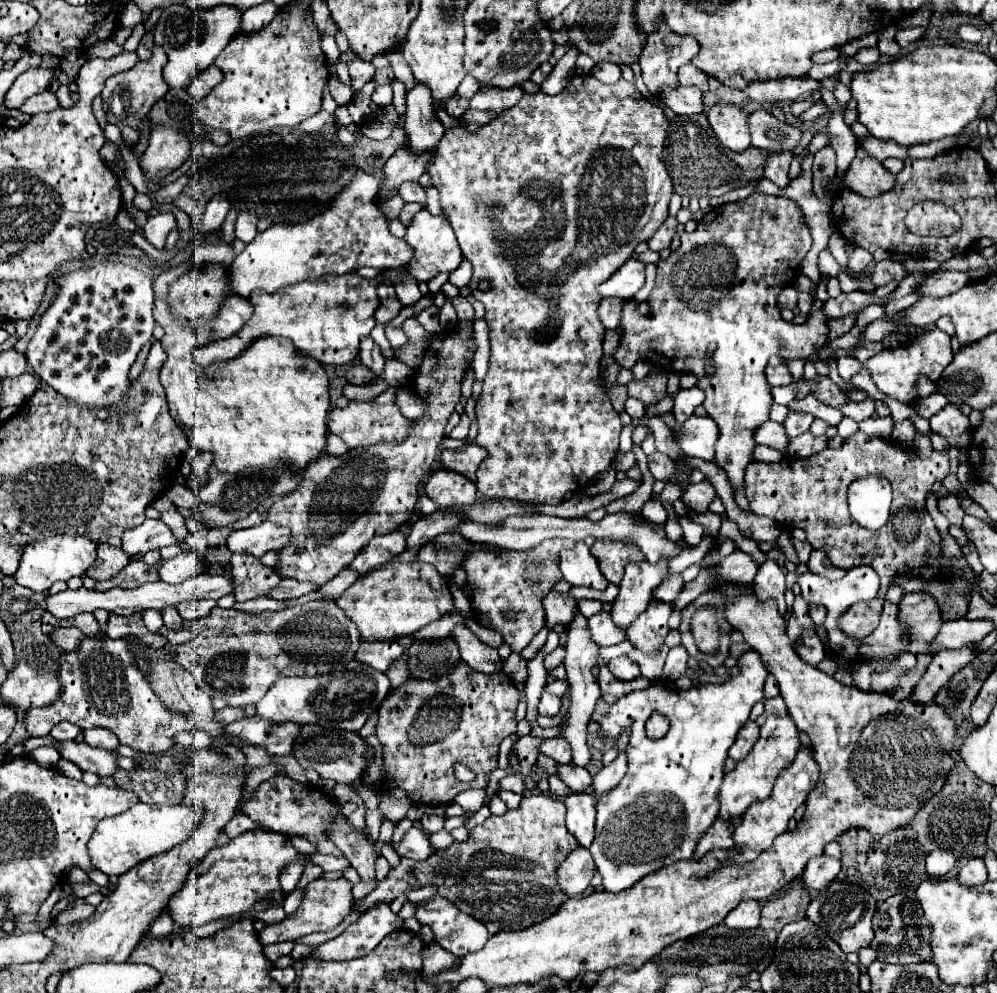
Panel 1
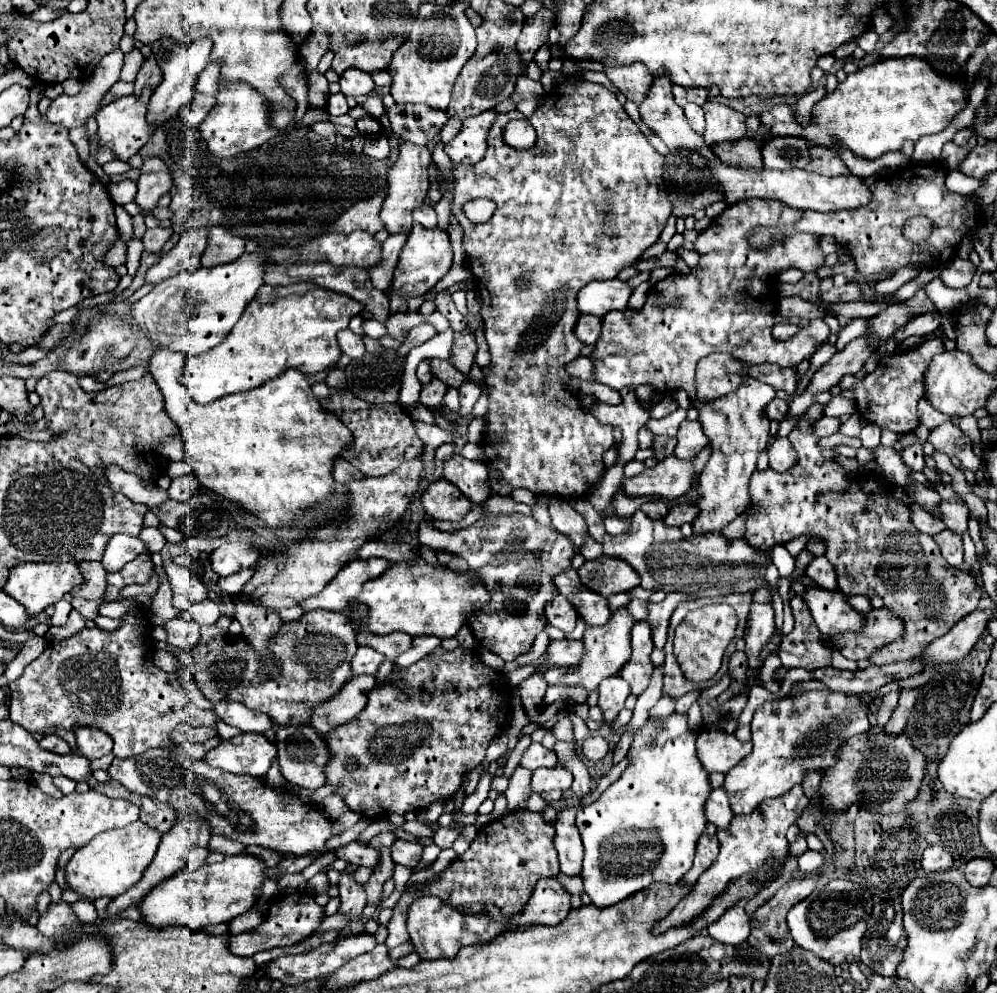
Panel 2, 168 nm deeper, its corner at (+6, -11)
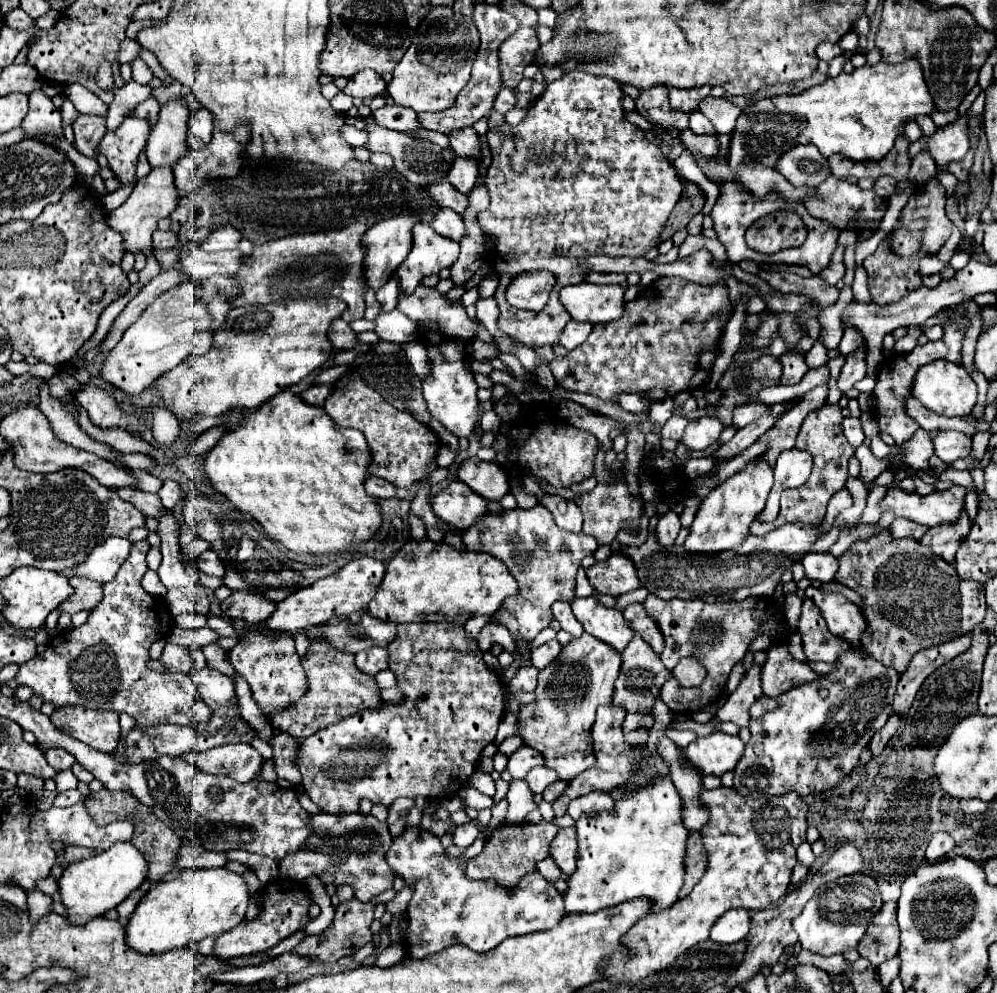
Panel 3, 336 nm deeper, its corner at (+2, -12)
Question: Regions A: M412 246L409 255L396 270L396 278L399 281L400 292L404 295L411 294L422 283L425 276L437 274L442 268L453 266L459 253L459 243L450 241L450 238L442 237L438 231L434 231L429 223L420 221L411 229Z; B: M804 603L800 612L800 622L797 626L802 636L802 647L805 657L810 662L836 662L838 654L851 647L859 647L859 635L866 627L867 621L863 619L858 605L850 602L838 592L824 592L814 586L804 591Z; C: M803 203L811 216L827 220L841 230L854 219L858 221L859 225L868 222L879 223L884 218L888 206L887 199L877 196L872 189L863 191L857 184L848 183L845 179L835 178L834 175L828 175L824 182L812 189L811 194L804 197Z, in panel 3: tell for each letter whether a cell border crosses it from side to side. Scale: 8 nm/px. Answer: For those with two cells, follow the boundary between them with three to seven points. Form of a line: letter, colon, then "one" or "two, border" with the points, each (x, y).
A: one
B: two, border (805, 598), (807, 597), (818, 608), (826, 627), (832, 633), (845, 637), (852, 646)
C: one

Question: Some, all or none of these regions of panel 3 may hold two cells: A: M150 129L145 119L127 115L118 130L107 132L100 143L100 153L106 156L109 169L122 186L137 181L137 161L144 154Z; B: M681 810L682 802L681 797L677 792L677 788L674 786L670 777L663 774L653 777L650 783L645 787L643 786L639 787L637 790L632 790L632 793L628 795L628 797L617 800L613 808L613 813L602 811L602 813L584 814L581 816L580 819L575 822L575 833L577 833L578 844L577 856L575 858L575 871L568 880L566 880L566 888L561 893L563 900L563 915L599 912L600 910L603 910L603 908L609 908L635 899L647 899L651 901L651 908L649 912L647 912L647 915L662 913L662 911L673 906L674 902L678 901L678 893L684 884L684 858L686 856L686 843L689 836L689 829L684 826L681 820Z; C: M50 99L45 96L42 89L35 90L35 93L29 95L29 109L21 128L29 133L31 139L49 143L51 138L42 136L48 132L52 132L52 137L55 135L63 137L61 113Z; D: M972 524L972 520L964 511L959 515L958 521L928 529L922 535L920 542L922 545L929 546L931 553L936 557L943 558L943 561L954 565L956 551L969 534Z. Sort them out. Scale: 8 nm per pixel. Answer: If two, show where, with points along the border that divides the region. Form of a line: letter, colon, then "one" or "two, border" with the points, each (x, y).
A: one
B: one
C: one
D: one

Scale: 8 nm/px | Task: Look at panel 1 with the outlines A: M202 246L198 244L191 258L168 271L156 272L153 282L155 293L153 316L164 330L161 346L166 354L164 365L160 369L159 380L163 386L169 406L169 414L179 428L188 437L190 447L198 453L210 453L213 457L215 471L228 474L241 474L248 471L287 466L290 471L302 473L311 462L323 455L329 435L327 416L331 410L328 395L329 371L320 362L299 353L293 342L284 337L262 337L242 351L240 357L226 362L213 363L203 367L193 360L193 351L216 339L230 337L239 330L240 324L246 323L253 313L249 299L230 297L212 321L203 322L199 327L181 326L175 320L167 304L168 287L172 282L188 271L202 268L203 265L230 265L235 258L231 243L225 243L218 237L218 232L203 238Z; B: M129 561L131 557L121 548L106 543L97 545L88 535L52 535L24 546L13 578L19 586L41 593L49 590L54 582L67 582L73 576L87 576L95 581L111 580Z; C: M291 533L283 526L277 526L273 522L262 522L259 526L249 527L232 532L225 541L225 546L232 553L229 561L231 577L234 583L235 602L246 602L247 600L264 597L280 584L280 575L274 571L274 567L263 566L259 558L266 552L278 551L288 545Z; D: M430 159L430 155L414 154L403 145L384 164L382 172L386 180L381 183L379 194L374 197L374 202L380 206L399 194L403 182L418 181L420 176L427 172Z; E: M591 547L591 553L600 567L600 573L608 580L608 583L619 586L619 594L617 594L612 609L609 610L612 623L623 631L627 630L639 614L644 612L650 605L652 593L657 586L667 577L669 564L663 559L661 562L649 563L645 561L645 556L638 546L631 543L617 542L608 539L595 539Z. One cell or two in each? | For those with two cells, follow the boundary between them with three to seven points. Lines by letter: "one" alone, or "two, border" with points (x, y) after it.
A: one
B: two, border (97, 545), (96, 557), (83, 575)
C: two, border (232, 553), (246, 553), (258, 558)
D: one
E: two, border (644, 561), (632, 562), (624, 570), (619, 585)

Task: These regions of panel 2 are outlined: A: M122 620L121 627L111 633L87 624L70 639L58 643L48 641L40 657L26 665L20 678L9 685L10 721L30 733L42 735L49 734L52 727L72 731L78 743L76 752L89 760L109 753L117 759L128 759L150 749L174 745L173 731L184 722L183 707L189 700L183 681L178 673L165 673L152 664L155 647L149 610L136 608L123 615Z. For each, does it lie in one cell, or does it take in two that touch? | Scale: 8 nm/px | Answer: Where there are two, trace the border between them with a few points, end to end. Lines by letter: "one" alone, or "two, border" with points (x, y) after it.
A: two, border (73, 732), (81, 726), (99, 728), (110, 737), (113, 752)

